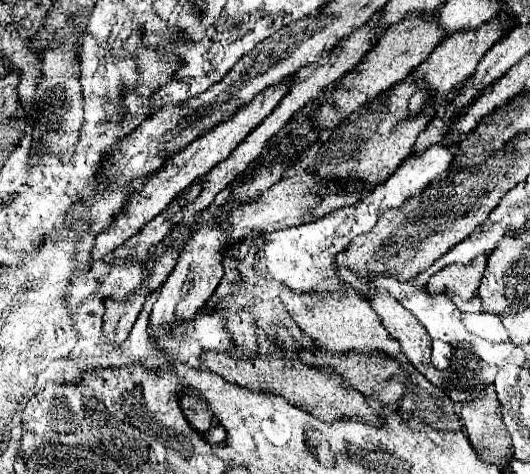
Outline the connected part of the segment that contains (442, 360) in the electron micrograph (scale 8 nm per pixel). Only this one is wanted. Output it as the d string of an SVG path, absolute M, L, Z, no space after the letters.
M436 340L432 344L432 362L434 362L434 368L446 370L450 366L450 356L452 356L452 346L450 344L440 342L440 340Z

